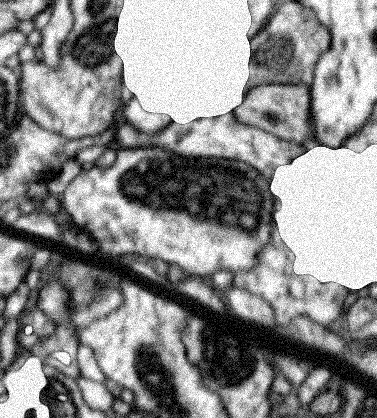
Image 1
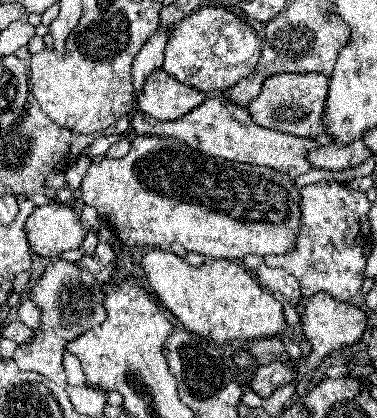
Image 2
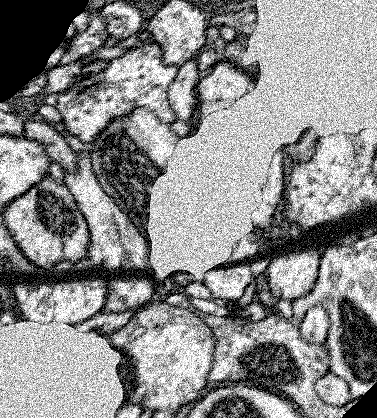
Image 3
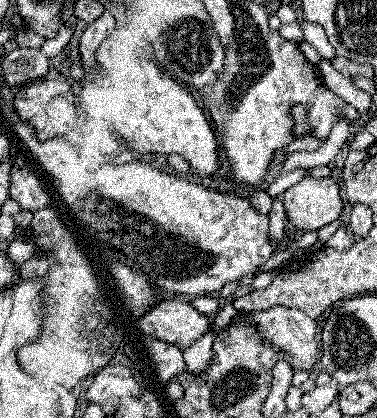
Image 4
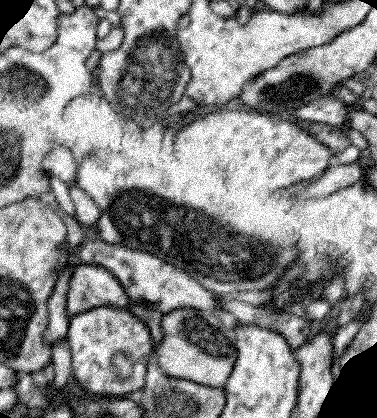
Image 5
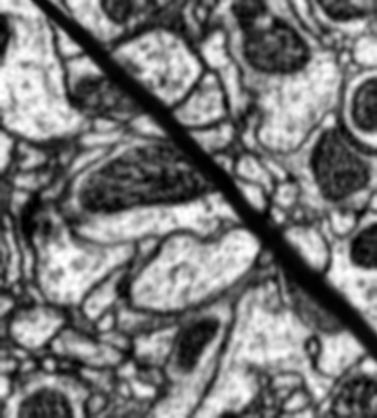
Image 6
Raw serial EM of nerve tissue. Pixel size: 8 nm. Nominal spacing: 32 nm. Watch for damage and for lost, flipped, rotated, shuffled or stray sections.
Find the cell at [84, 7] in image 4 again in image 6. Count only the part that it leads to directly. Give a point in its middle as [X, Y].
[96, 403]

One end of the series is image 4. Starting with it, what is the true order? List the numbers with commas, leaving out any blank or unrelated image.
4, 1, 2, 3, 5, 6

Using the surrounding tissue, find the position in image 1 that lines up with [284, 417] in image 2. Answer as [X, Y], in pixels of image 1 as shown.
[315, 405]

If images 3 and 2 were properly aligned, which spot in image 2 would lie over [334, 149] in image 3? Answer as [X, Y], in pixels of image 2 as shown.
[153, 371]

